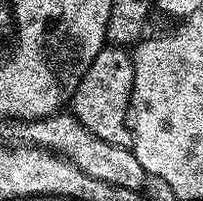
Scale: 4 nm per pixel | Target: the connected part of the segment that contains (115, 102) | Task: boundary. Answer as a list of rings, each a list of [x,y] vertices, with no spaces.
[[[105,44],[104,49],[94,55],[94,63],[86,67],[86,75],[82,75],[78,87],[71,93],[70,112],[86,131],[98,139],[115,145],[131,146],[130,106],[133,87],[134,63],[131,52],[119,45]]]

